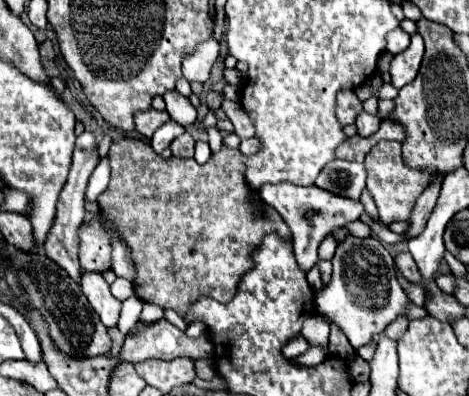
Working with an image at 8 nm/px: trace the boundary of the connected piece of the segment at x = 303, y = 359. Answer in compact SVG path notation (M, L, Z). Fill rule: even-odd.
M312 346L304 354L293 358L292 361L294 361L294 363L298 365L302 365L305 367L313 367L322 363L328 353L328 348Z

